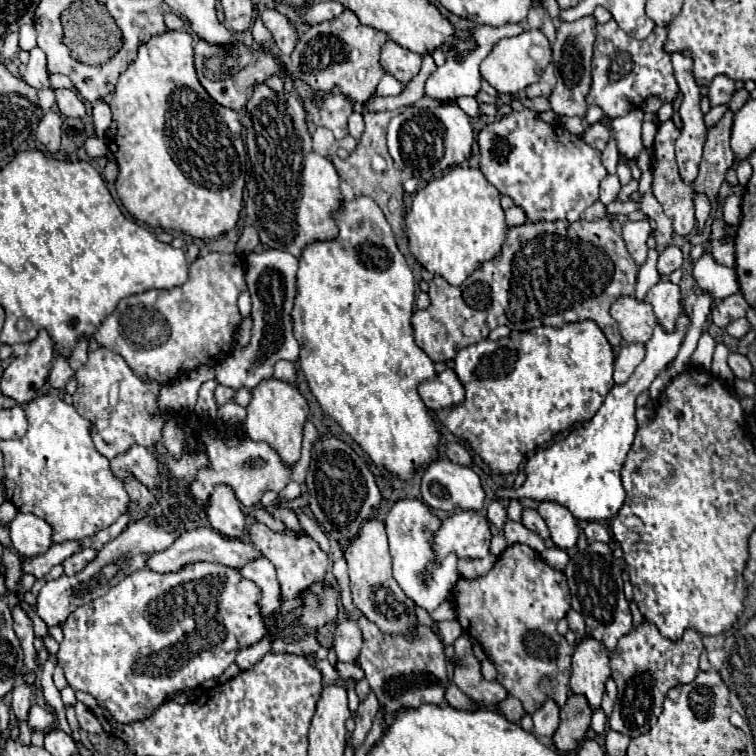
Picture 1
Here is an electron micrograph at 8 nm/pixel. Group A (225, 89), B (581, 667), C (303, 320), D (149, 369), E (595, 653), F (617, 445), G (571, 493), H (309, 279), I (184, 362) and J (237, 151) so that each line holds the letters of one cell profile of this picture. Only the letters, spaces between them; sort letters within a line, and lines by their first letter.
A
B E
C H
D I
F G
J

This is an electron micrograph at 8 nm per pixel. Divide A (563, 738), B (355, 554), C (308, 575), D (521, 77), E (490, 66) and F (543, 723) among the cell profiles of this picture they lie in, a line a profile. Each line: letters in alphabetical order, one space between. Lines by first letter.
A
B
C
D E
F

